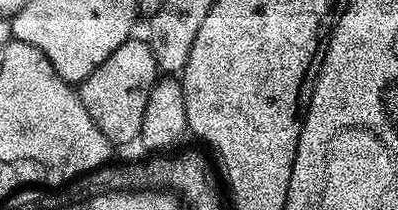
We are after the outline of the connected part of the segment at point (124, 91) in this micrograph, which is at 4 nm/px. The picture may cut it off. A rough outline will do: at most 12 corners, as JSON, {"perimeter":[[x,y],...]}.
{"perimeter":[[131,37],[77,88],[111,144],[135,142],[160,78]]}

